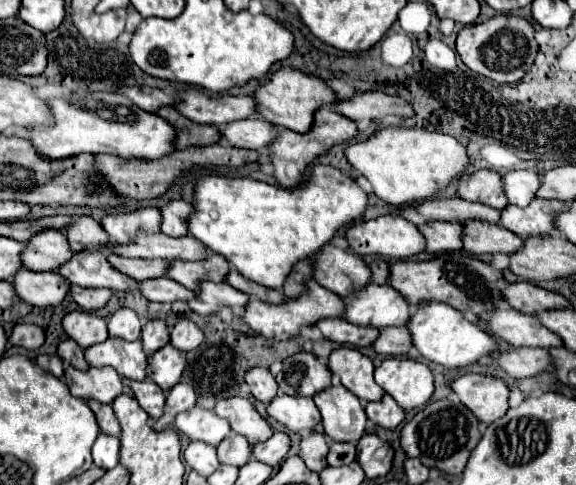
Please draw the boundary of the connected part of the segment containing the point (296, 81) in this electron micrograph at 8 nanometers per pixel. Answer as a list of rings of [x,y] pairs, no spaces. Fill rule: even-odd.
[[[281,68],[277,70],[271,80],[265,80],[257,92],[255,98],[259,102],[259,114],[281,128],[291,128],[293,132],[307,132],[313,126],[313,114],[323,106],[331,102],[339,102],[339,96],[325,84],[323,78],[309,76],[301,70],[293,68]]]

